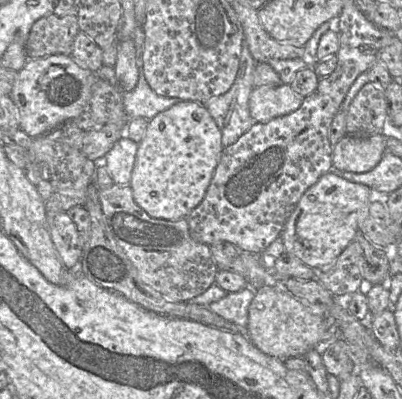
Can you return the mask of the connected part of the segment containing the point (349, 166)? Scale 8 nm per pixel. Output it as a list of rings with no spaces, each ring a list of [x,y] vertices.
[[[383,133],[371,136],[345,135],[333,147],[332,171],[369,172],[381,161],[386,146]]]

